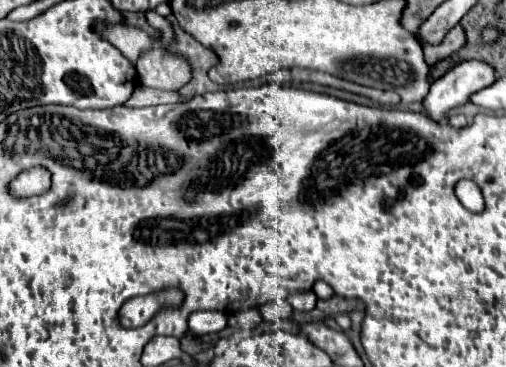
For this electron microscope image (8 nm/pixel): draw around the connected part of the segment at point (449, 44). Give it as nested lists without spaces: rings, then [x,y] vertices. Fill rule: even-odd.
[[[458,24],[456,28],[452,28],[452,30],[444,36],[444,40],[442,40],[438,46],[426,44],[424,48],[426,48],[426,56],[430,56],[428,60],[432,60],[432,62],[436,64],[436,62],[448,58],[450,54],[454,54],[456,50],[460,50],[464,44],[466,44],[466,34],[464,34],[462,26]]]

